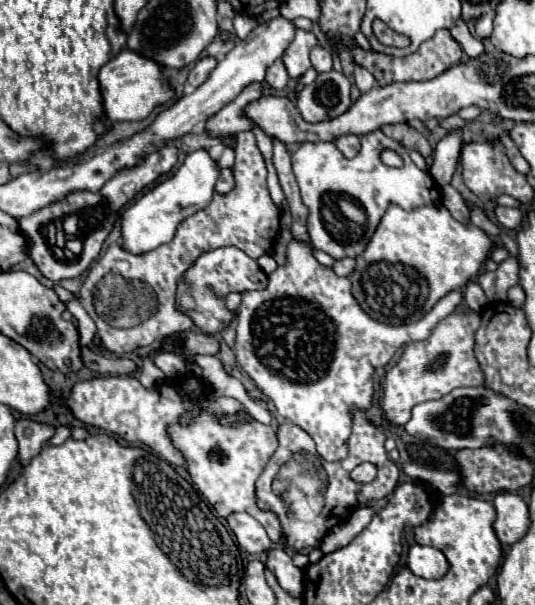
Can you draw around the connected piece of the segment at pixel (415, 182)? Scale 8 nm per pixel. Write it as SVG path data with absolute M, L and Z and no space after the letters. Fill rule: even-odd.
M383 131L367 133L361 137L361 151L353 159L345 159L343 153L333 143L301 143L301 147L291 155L293 161L293 173L297 179L297 185L301 189L301 201L309 209L309 237L311 245L319 251L325 251L333 259L339 257L357 257L367 247L367 241L375 233L383 213L389 205L399 205L405 211L413 211L425 205L439 205L441 195L437 189L437 183L433 177L425 171L421 171L407 155L407 149L399 145L397 141L383 135ZM393 149L403 159L403 167L389 167L381 161L381 151ZM337 193L347 193L349 197L355 197L363 205L363 211L367 215L367 225L361 229L361 235L357 235L357 241L351 239L349 231L333 231L329 229L329 223L323 219L325 207L329 207L329 197Z

